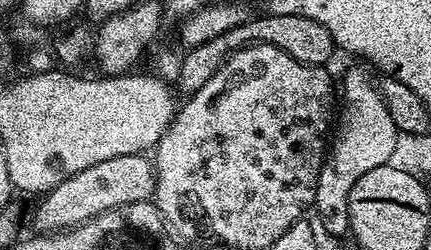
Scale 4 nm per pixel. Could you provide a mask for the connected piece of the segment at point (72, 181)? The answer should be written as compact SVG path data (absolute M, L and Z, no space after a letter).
M127 154L123 158L107 158L107 162L95 162L95 166L87 166L87 170L59 182L59 186L55 186L38 199L41 201L33 208L33 224L37 227L34 229L41 234L60 232L75 228L78 224L85 224L88 220L94 220L96 216L112 208L127 206L131 202L152 201L156 185L157 173L148 155Z

